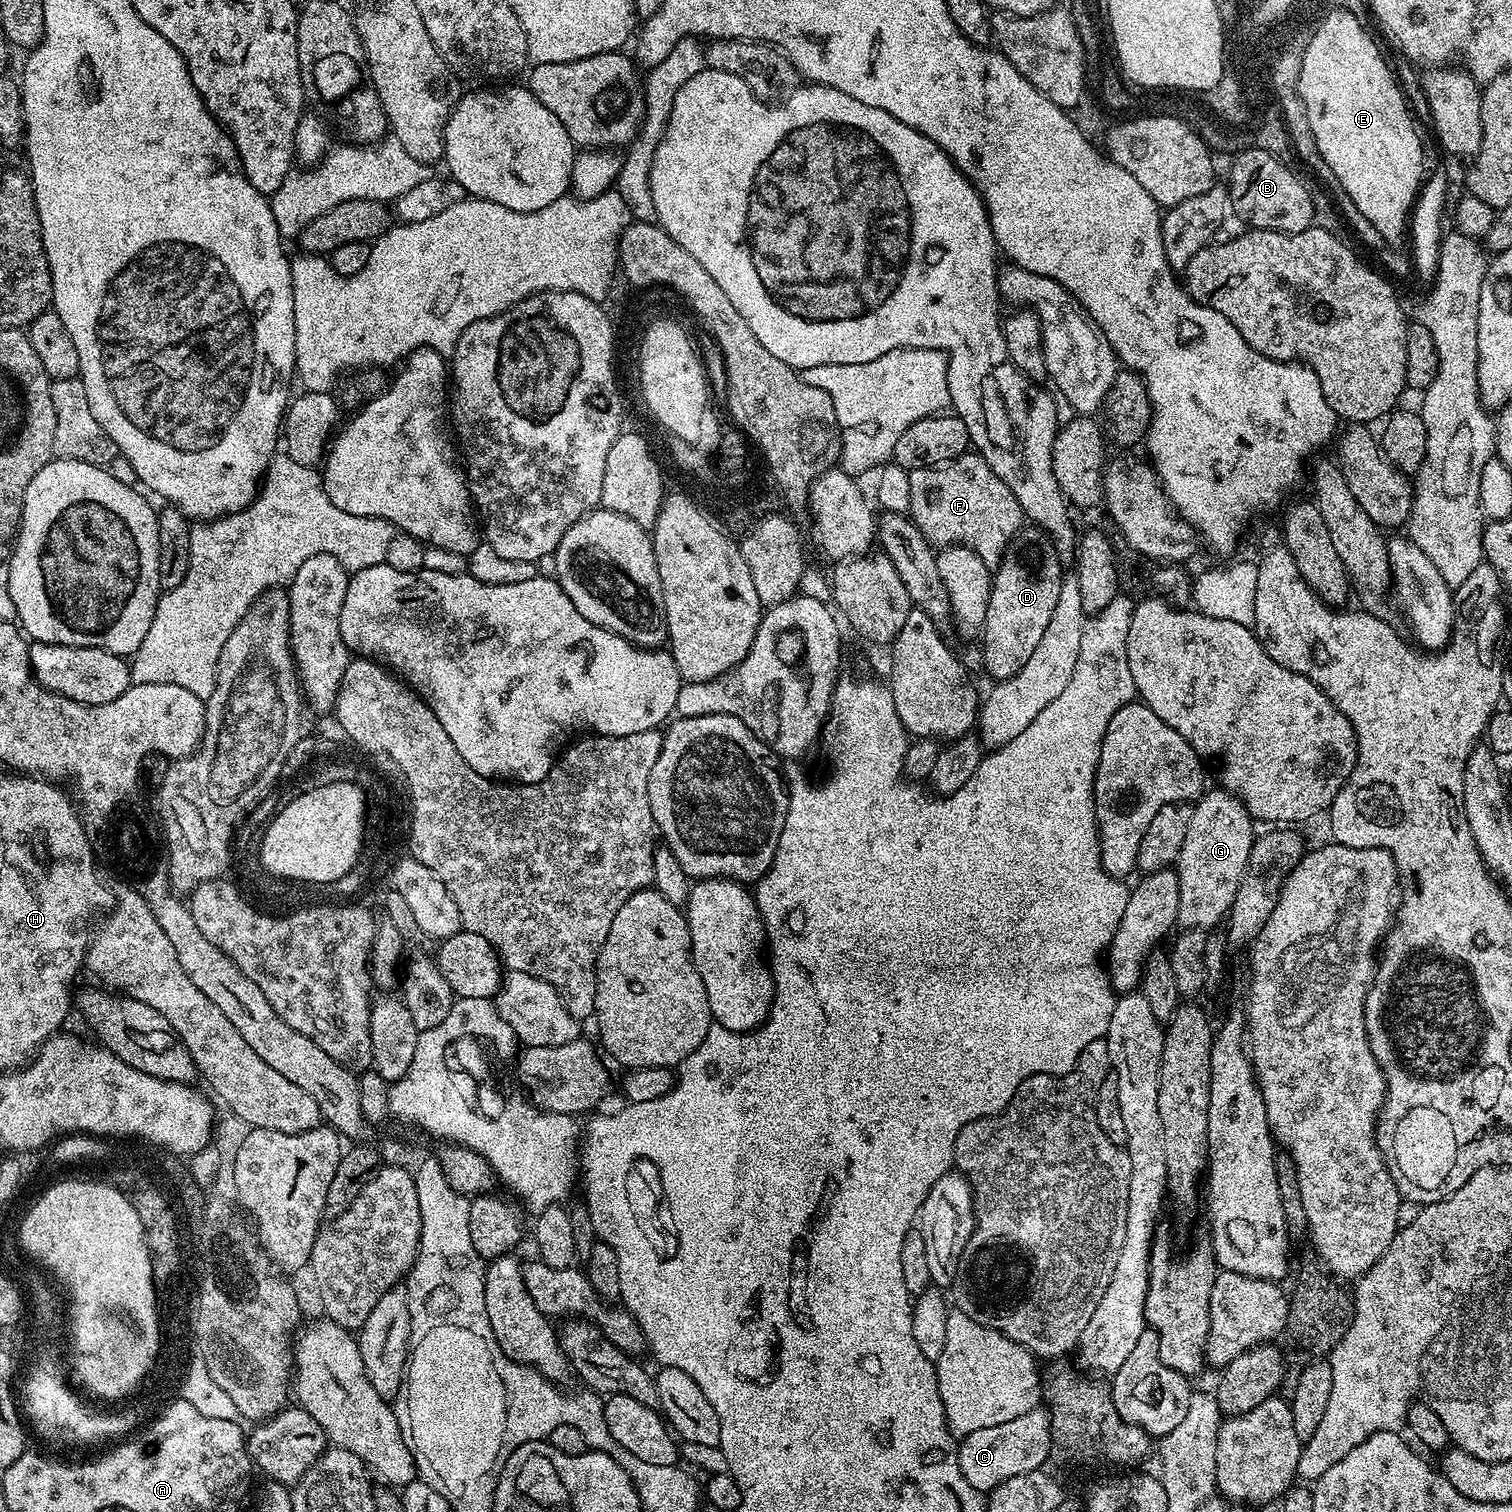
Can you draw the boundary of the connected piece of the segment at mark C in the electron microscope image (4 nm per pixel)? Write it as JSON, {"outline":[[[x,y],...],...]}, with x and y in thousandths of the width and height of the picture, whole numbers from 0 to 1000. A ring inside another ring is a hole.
{"outline":[[[688,930],[679,935],[673,935],[673,938],[668,940],[663,940],[663,943],[652,943],[652,946],[644,946],[644,948],[634,953],[632,958],[636,978],[639,978],[644,985],[651,988],[665,980],[665,978],[688,973],[693,966],[693,960],[696,960],[694,937]]]}

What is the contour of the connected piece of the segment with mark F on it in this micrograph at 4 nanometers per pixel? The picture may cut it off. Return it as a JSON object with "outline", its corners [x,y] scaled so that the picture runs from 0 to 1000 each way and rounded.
{"outline":[[[641,298],[628,307],[622,307],[621,310],[604,310],[601,312],[602,332],[600,341],[610,351],[614,359],[620,363],[628,362],[630,360],[644,362],[652,372],[654,377],[661,373],[667,360],[678,346],[677,338],[673,335],[673,329],[668,327],[668,321],[655,311],[653,306],[648,300]]]}

